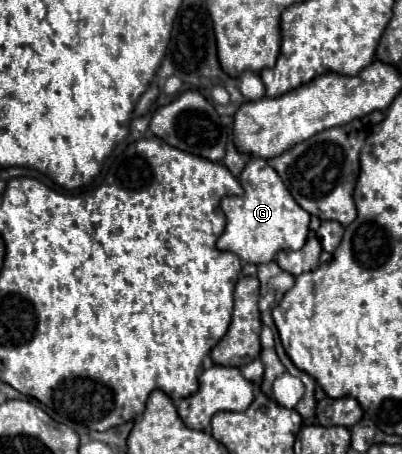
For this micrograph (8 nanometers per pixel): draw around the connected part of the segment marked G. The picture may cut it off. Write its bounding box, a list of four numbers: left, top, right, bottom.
[218,157,310,265]

